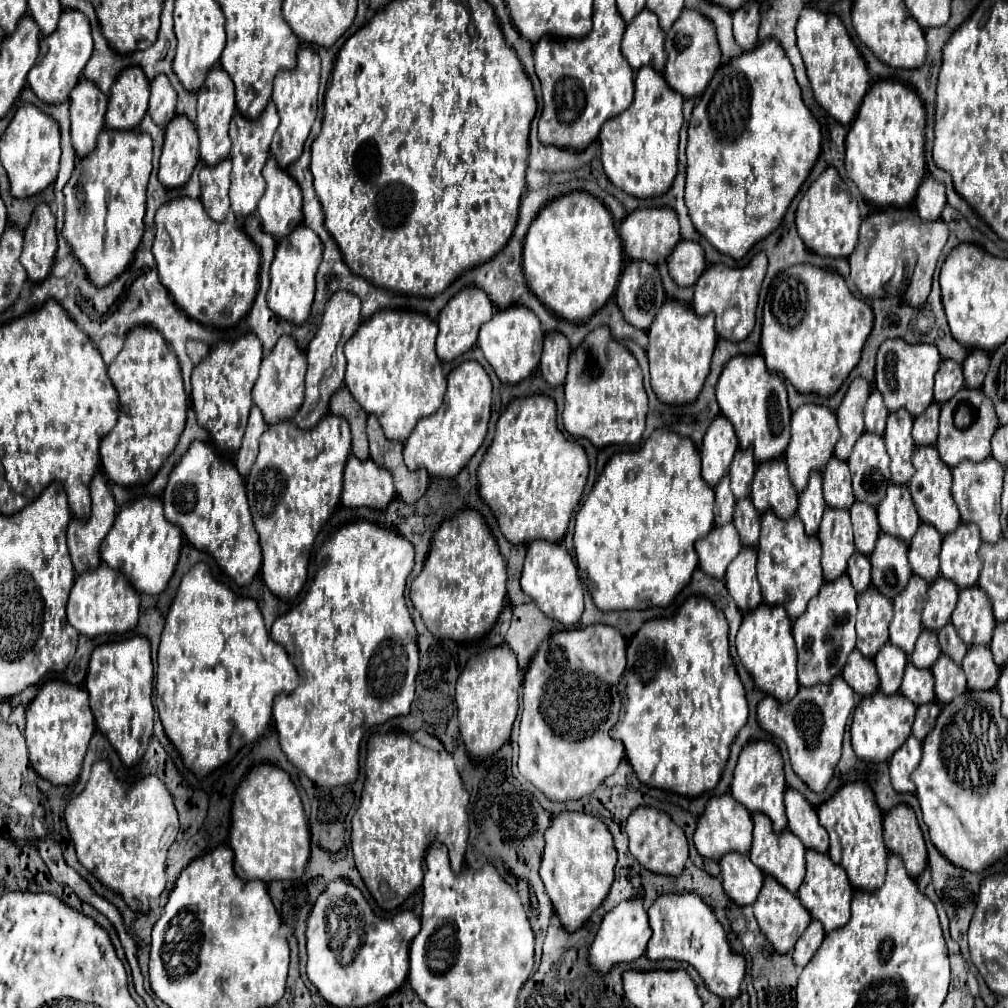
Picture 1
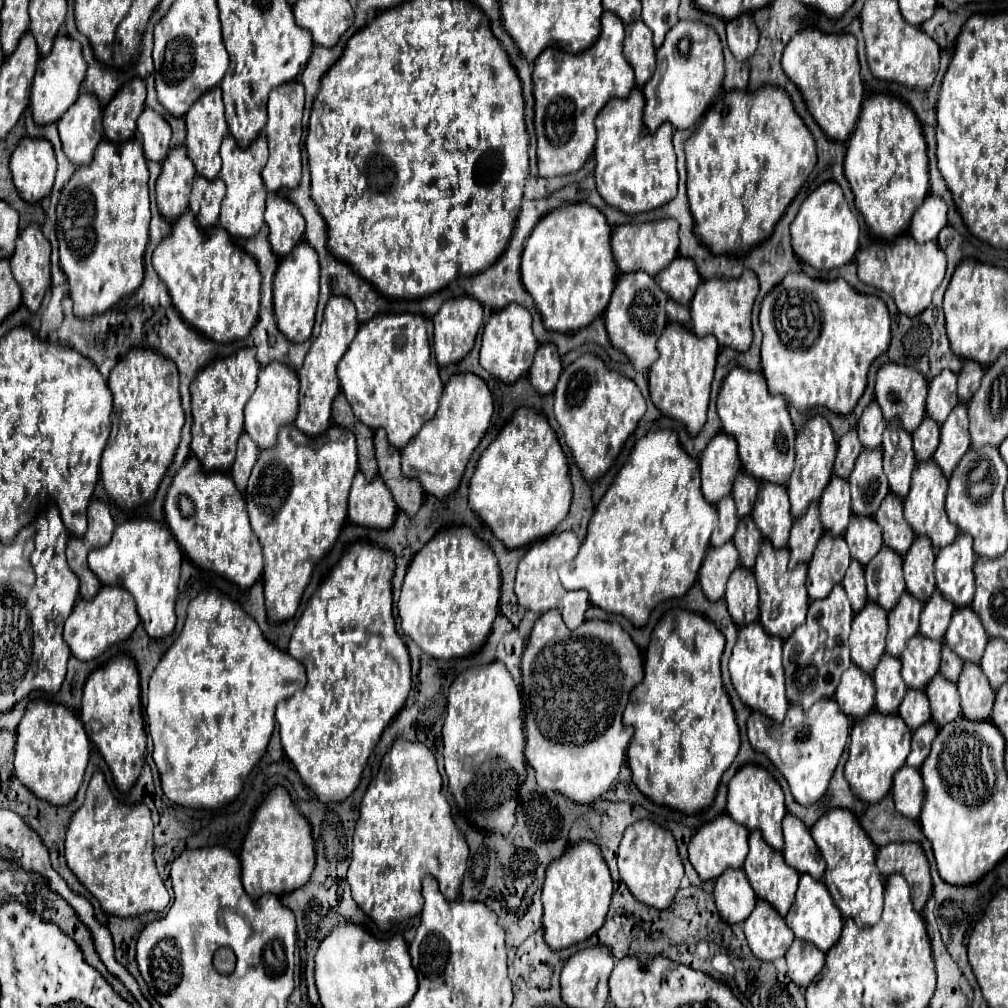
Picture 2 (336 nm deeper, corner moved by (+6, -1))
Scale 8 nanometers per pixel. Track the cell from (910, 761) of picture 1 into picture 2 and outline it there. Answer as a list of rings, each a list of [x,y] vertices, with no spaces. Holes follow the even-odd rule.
[[[902,766],[894,774],[892,796],[894,796],[896,810],[902,816],[918,818],[920,806],[922,806],[922,778],[920,778],[920,770],[912,768],[912,766]]]

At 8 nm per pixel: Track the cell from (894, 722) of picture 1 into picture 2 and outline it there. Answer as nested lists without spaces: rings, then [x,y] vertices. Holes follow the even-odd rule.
[[[872,710],[864,718],[856,720],[850,732],[850,754],[844,768],[846,780],[856,796],[866,802],[878,802],[888,794],[892,776],[906,764],[906,756],[910,754],[910,736],[912,730],[898,714],[880,714],[878,710]]]

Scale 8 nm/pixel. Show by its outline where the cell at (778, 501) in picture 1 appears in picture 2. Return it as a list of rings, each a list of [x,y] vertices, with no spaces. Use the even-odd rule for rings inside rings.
[[[762,482],[754,502],[754,510],[752,518],[756,526],[762,530],[764,538],[770,540],[776,548],[784,548],[788,544],[788,534],[792,528],[792,514],[790,514],[786,486]]]

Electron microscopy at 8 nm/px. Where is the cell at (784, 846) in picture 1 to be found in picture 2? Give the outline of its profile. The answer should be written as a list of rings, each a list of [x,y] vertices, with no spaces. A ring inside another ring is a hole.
[[[752,830],[750,832],[750,852],[746,856],[746,862],[744,862],[744,872],[746,872],[746,878],[748,882],[752,884],[754,892],[758,898],[762,900],[768,900],[782,916],[788,914],[788,908],[792,906],[794,902],[794,894],[796,894],[796,888],[798,888],[798,870],[792,870],[792,866],[788,866],[782,858],[782,852],[778,850],[772,850],[762,834],[758,830]]]

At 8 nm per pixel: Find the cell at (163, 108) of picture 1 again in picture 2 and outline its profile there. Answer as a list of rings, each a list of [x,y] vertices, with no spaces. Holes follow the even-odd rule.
[[[144,110],[138,118],[138,134],[144,144],[144,154],[152,162],[162,162],[170,150],[170,124],[154,110]]]

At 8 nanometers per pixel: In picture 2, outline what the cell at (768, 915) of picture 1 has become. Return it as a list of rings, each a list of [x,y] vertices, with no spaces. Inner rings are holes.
[[[758,900],[748,920],[744,920],[744,934],[756,958],[764,962],[782,958],[794,940],[786,920],[766,900]]]

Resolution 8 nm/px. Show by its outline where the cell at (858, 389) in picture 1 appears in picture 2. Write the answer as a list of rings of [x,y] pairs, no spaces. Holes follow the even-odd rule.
[[[856,430],[846,432],[838,440],[838,454],[836,454],[836,462],[834,462],[834,474],[840,476],[840,478],[848,478],[858,454],[860,454],[860,450],[862,450],[862,444],[858,440]]]

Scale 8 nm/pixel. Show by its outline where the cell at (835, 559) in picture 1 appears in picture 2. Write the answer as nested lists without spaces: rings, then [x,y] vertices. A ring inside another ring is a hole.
[[[824,532],[812,560],[808,562],[808,594],[810,600],[826,598],[834,584],[840,584],[850,564],[850,552],[844,536]]]

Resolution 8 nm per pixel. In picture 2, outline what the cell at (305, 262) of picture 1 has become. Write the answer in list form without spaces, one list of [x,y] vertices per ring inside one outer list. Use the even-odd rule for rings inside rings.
[[[308,242],[296,244],[292,254],[280,258],[278,270],[274,274],[274,314],[278,330],[290,342],[304,342],[312,334],[314,314],[318,306],[318,280],[320,280],[318,254],[316,250],[312,250],[312,246],[308,246]]]

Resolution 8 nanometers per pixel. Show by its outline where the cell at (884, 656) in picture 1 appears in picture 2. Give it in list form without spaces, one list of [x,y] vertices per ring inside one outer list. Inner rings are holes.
[[[884,654],[872,672],[872,678],[876,686],[876,710],[882,710],[882,714],[894,714],[908,690],[902,680],[900,660]]]

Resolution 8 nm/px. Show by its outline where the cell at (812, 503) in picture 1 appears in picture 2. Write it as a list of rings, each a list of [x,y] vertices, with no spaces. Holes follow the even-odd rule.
[[[812,502],[806,508],[804,516],[794,520],[794,526],[790,532],[788,548],[790,548],[792,566],[796,566],[798,562],[810,562],[822,534],[824,534],[824,528],[818,518],[818,502]]]

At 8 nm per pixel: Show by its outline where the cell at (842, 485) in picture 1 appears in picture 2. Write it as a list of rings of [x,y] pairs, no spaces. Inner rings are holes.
[[[834,474],[820,498],[820,522],[824,530],[830,530],[832,534],[842,534],[848,526],[850,516],[852,508],[848,482]]]

